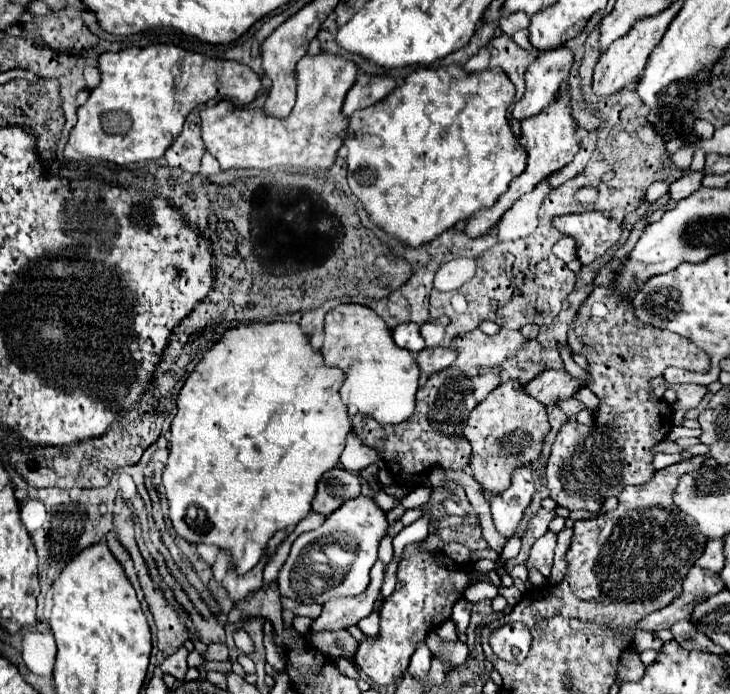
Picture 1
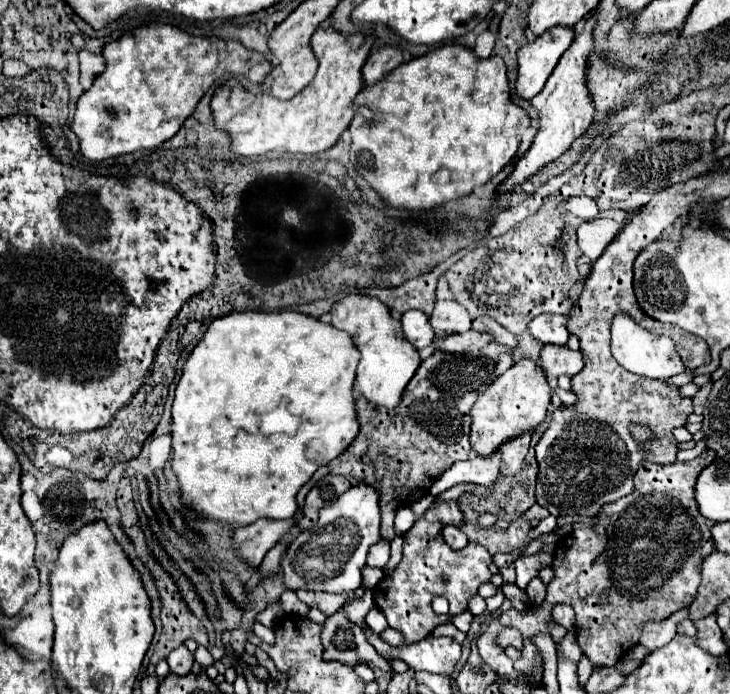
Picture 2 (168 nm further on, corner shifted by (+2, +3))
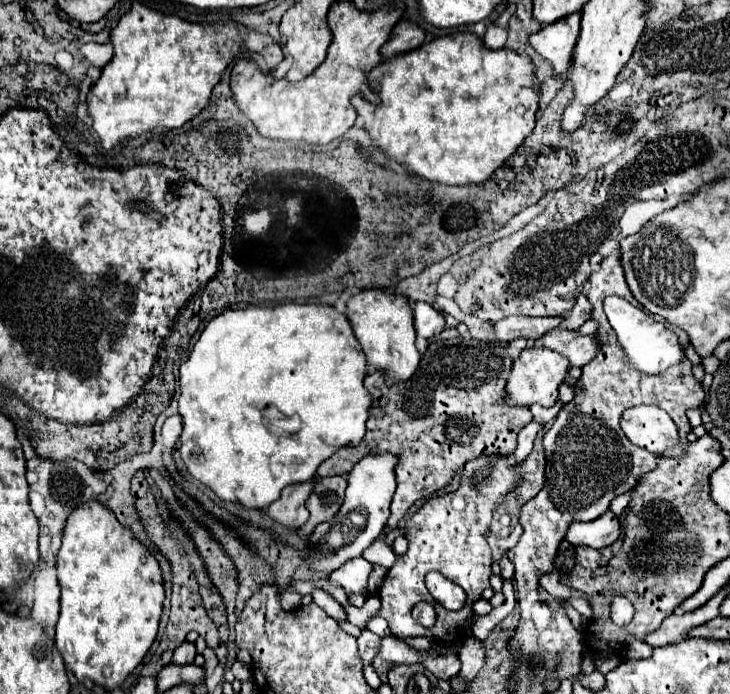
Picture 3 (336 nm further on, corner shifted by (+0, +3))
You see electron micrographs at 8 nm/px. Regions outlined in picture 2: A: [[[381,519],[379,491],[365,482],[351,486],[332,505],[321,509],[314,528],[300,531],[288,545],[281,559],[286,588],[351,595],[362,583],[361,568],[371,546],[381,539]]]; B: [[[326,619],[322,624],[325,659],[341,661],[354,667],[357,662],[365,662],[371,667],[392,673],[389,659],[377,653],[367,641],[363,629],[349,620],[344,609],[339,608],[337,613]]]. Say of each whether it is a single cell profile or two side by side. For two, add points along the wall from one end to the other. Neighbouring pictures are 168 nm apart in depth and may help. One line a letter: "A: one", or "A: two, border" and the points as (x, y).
A: one
B: one

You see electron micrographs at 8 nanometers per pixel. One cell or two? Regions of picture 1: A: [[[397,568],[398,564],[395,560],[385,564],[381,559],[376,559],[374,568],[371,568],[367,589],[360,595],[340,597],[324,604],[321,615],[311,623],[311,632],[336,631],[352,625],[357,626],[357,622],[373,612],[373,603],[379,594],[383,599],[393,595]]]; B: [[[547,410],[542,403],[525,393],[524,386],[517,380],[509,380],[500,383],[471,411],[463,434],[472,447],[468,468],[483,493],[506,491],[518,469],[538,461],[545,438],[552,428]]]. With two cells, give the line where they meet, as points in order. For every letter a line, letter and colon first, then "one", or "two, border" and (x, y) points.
A: two, border (387, 564), (384, 568), (380, 593)
B: one

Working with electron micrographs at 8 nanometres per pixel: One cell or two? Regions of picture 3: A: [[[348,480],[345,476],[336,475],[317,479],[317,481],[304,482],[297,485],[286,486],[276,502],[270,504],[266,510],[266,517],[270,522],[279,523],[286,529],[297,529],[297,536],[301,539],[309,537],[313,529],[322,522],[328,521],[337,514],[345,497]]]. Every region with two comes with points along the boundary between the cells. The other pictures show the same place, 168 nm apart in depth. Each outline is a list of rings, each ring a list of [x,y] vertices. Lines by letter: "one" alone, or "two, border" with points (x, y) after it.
A: two, border (315, 482), (305, 501), (305, 507), (309, 515), (304, 524), (297, 529)

